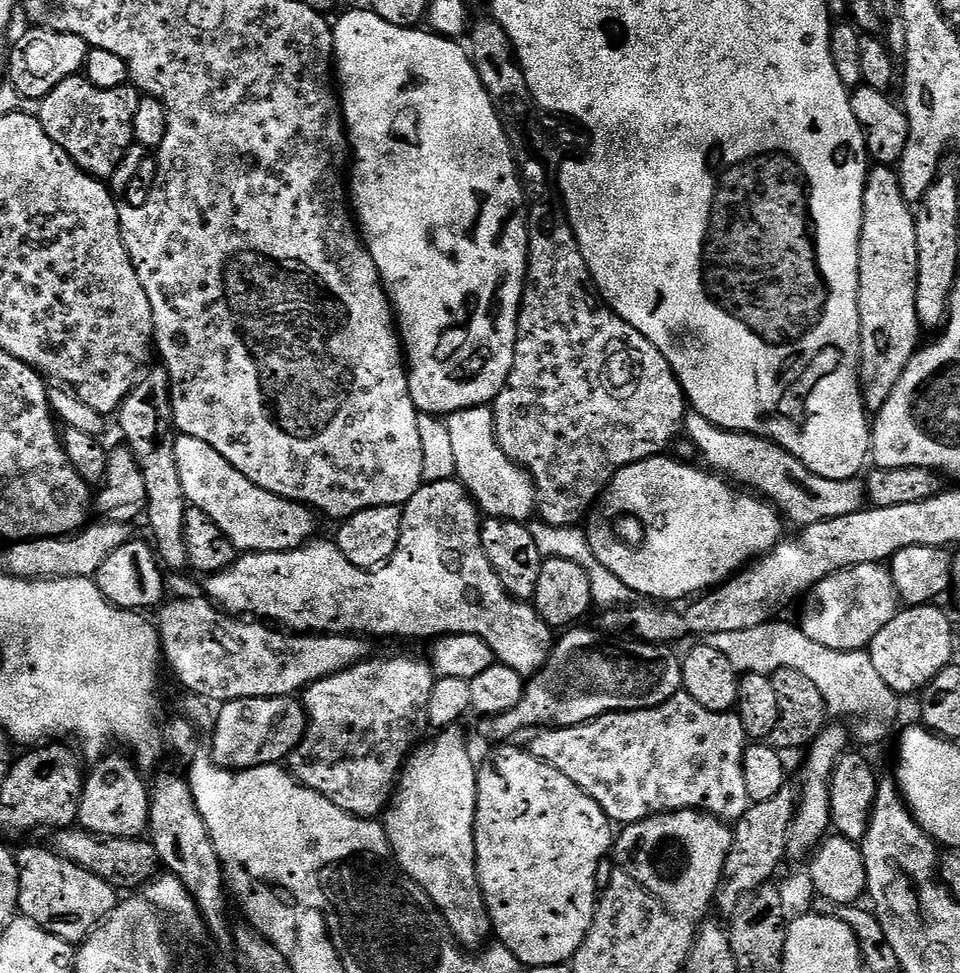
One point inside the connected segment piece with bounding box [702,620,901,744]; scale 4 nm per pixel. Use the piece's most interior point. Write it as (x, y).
(850, 686)

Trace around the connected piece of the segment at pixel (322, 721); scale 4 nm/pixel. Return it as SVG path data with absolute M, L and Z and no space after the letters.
M373 655L367 660L361 660L359 664L350 666L346 670L330 674L326 678L314 682L309 688L304 689L302 705L307 716L307 728L300 740L300 744L293 749L286 760L291 775L295 776L300 785L322 794L322 798L326 798L331 804L338 806L338 810L346 810L346 814L357 816L360 820L376 820L387 809L388 801L391 800L393 791L398 783L398 777L410 753L417 747L418 741L421 739L420 727L423 729L426 724L424 718L426 702L430 702L430 690L437 682L431 663L427 659L419 660L416 656L375 656Z

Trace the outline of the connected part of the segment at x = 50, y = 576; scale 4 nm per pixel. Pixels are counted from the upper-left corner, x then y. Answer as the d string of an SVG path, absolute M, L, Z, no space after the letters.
M105 519L104 524L89 523L80 529L79 532L72 533L71 536L55 536L54 538L42 538L41 540L21 540L12 542L7 545L8 549L4 552L3 571L10 576L16 576L20 580L57 580L58 578L92 578L102 566L102 562L106 562L106 558L110 558L110 554L114 554L114 550L118 550L118 546L122 546L128 540L133 539L134 532L131 532L129 525L118 520Z

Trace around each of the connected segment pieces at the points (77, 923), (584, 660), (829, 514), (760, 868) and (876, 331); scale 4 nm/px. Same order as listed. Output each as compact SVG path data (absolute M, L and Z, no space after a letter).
M24 848L15 853L16 865L20 868L19 911L50 934L76 946L87 940L116 909L118 892L102 882L98 874L82 870L82 866L48 848Z
M569 627L561 635L565 636L553 643L548 661L525 683L516 708L483 721L484 732L490 739L508 742L523 728L573 728L608 712L636 712L640 708L653 708L681 691L682 660L671 652L671 647L637 643L632 638L600 640L598 633L580 627Z
M689 410L684 415L683 431L686 436L688 432L693 446L704 455L703 463L709 469L767 498L783 513L789 525L807 526L830 518L842 518L842 514L854 514L865 507L866 488L859 479L822 478L811 472L801 460L794 458L787 450L779 448L772 440L765 440L763 436L751 436L748 432L731 432L720 428L695 410Z
M785 786L766 802L749 803L746 814L732 825L732 845L726 858L724 879L716 892L715 911L731 918L740 911L748 897L754 896L759 888L765 887L776 872L780 859L785 859L788 849L790 822L796 813L798 792L795 787Z
M876 164L869 167L862 198L862 230L860 231L860 285L858 286L858 314L860 315L860 397L869 413L875 414L886 406L886 398L898 386L902 370L921 347L922 329L916 295L918 294L918 234L913 205L902 194L900 174L895 167Z

